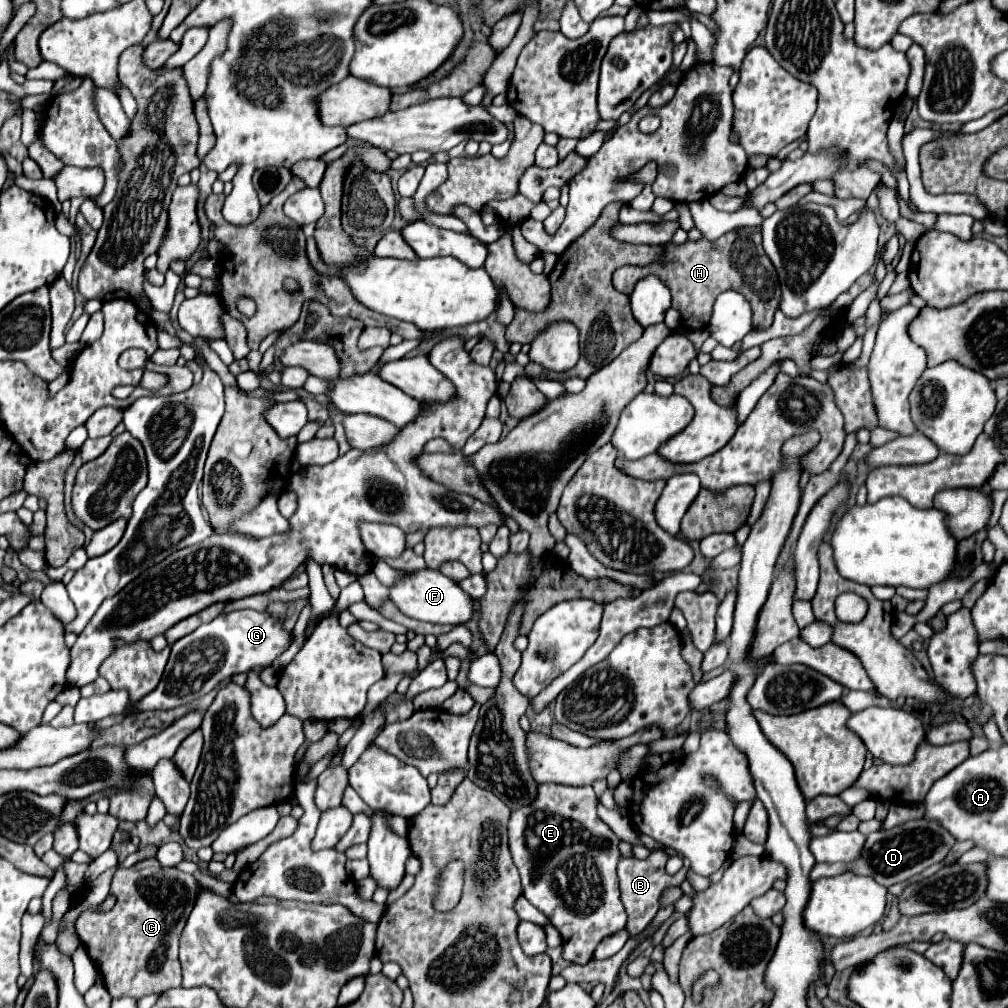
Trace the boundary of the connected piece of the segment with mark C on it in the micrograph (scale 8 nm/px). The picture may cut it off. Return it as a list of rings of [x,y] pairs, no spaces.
[[[146,858],[112,876],[110,894],[116,896],[112,910],[86,911],[79,916],[76,932],[80,940],[84,940],[84,948],[100,970],[102,982],[112,998],[130,996],[138,1000],[182,984],[178,940],[194,906],[198,888],[200,884],[192,874],[164,868],[156,858]]]

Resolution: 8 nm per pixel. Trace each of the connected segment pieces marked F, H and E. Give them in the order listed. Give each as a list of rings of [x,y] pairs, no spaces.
[[[422,568],[422,570],[406,570],[404,576],[400,576],[400,580],[396,580],[396,584],[390,586],[390,596],[388,596],[394,606],[416,620],[424,620],[430,624],[450,624],[450,626],[458,626],[464,624],[472,618],[474,612],[474,602],[472,598],[458,588],[458,584],[454,584],[450,578],[446,578],[444,574],[440,574],[438,570],[430,570],[430,568]]]
[[[736,228],[720,236],[718,240],[688,240],[682,246],[666,244],[666,266],[622,266],[614,272],[614,286],[622,294],[632,294],[638,280],[644,276],[658,276],[674,296],[674,308],[682,314],[682,324],[692,330],[700,330],[708,324],[712,314],[712,304],[720,292],[736,290],[752,306],[752,322],[756,330],[768,328],[774,320],[774,312],[780,302],[780,284],[776,282],[776,270],[762,248],[760,228]]]
[[[538,784],[538,796],[532,804],[524,806],[524,808],[516,808],[510,812],[510,820],[508,820],[508,848],[512,854],[512,862],[516,864],[520,878],[522,878],[522,894],[528,898],[528,902],[532,906],[536,906],[544,916],[548,916],[550,924],[560,932],[562,936],[562,958],[568,960],[570,964],[588,964],[592,960],[592,952],[594,948],[600,944],[602,938],[614,936],[616,932],[620,932],[626,926],[626,910],[620,902],[620,890],[618,890],[618,876],[616,876],[616,864],[620,858],[620,850],[618,850],[618,836],[598,818],[596,814],[596,794],[592,790],[592,786],[566,786],[566,784]]]

